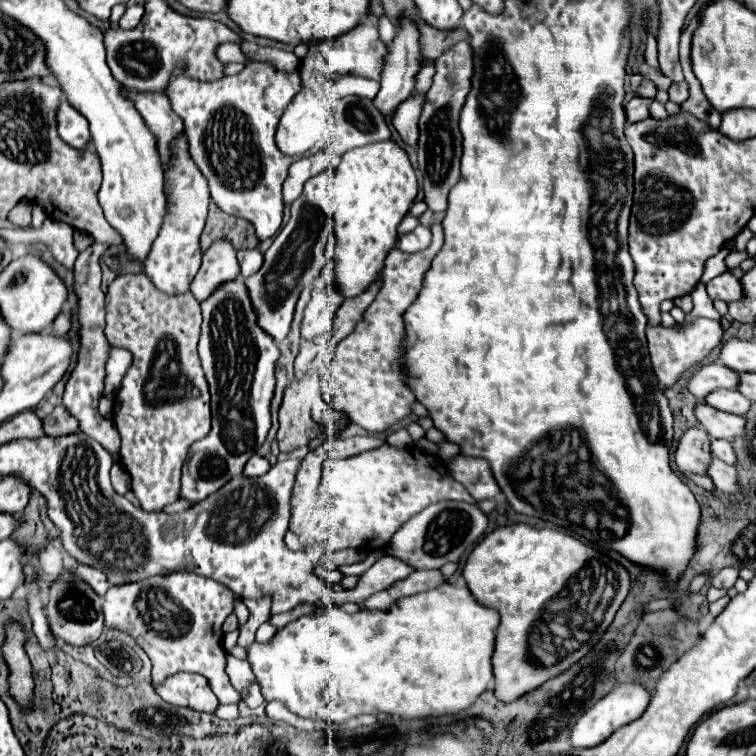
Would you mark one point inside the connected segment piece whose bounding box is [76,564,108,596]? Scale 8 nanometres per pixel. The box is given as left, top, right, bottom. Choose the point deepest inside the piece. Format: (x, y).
(96, 579)

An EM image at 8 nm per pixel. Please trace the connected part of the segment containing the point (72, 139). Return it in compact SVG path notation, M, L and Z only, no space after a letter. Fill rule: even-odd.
M62 98L62 104L58 108L58 134L66 144L80 150L86 148L92 140L88 120L84 120L84 116L72 108L66 98Z

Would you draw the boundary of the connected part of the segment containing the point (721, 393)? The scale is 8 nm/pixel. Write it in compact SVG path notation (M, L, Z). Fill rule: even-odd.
M716 390L706 396L706 404L710 404L716 410L724 410L730 414L744 416L750 410L750 400L746 396L740 396L738 390Z

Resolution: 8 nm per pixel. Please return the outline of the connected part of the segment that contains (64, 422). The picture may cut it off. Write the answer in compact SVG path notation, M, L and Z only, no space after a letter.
M60 404L44 418L44 432L48 436L70 436L80 432L80 424L76 424L76 418L68 416L68 410Z

